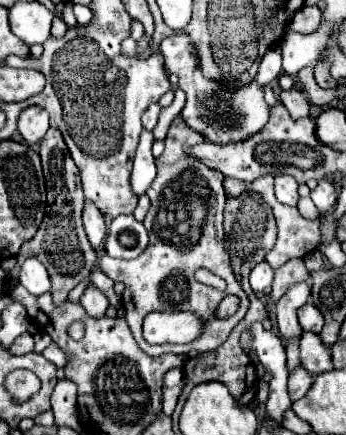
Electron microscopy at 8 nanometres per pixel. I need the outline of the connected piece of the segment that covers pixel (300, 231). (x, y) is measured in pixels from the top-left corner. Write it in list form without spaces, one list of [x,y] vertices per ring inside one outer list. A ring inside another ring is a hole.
[[[263,176],[263,178],[255,180],[253,184],[225,178],[223,184],[225,184],[225,194],[227,196],[239,196],[241,192],[245,192],[245,188],[249,188],[249,190],[255,190],[257,194],[261,194],[265,198],[265,202],[273,208],[273,214],[275,214],[275,220],[277,220],[277,228],[279,228],[279,236],[277,236],[275,248],[265,256],[265,260],[269,262],[271,268],[279,268],[281,264],[285,264],[291,258],[305,258],[309,252],[313,252],[319,246],[319,220],[307,220],[307,218],[303,218],[297,212],[297,208],[277,202],[275,192],[273,192],[273,176]]]

